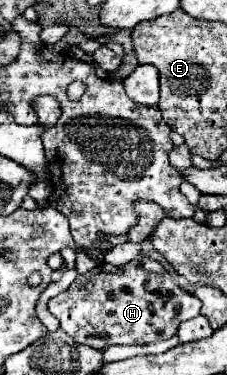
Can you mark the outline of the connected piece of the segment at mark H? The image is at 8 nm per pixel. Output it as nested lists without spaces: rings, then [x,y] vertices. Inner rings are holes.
[[[143,255],[123,267],[105,263],[93,271],[87,271],[85,275],[79,275],[67,291],[49,301],[49,311],[59,319],[61,329],[79,343],[95,349],[103,349],[107,345],[147,345],[157,339],[169,339],[173,335],[171,325],[175,323],[179,329],[179,323],[197,317],[199,309],[201,303],[197,297],[183,291],[157,261]]]

